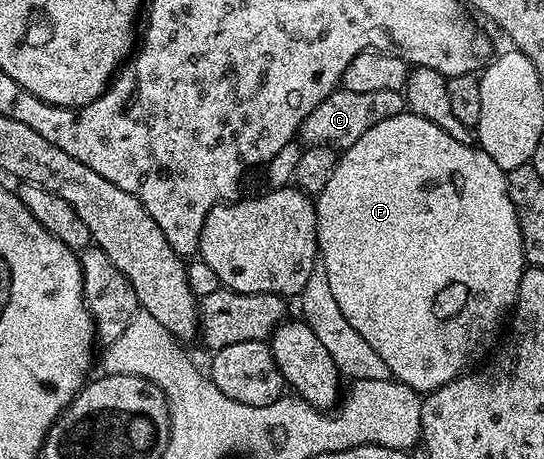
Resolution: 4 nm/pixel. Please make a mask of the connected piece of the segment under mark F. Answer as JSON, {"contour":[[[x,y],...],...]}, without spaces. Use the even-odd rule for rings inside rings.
{"contour":[[[406,111],[391,119],[383,119],[383,123],[375,123],[371,131],[355,139],[355,143],[338,156],[335,171],[331,171],[331,180],[321,193],[316,194],[315,204],[319,264],[327,271],[331,295],[335,295],[335,303],[339,311],[343,311],[347,323],[351,323],[351,327],[355,327],[355,331],[359,331],[359,335],[375,347],[375,355],[383,358],[383,363],[387,363],[390,374],[396,380],[419,394],[428,395],[466,372],[470,368],[469,361],[480,362],[494,348],[513,304],[517,302],[519,283],[527,266],[515,207],[507,191],[507,173],[499,167],[499,163],[495,163],[495,159],[491,159],[491,155],[484,153],[476,144],[464,145],[459,143],[459,139],[451,139],[451,135],[435,127],[435,123],[427,123],[427,119]]]}

